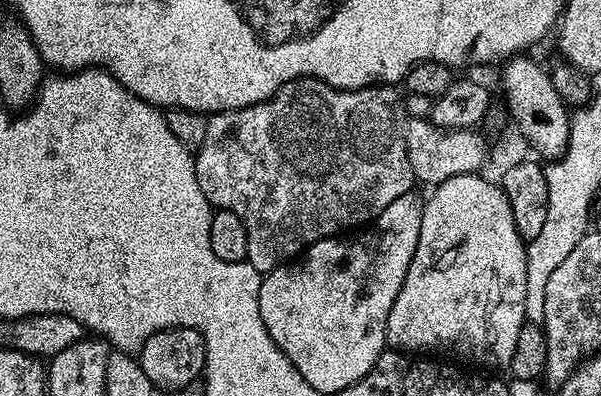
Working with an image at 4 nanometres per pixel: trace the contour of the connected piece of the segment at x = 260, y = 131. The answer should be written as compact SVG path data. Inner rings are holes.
M292 79L286 85L279 87L266 101L233 111L217 111L207 116L206 137L194 155L198 185L202 185L202 193L206 193L208 202L213 208L233 211L238 213L238 217L242 217L242 225L246 225L248 238L246 262L254 265L254 269L262 273L273 271L281 263L289 262L293 257L299 256L310 244L318 242L319 239L330 239L341 233L363 228L377 219L382 209L390 205L390 201L395 201L398 197L402 197L402 193L413 190L414 180L410 169L410 157L406 157L402 123L401 120L396 120L396 106L398 108L401 106L402 95L396 91L399 90L392 85L363 87L357 91L338 91L335 87L317 79Z

